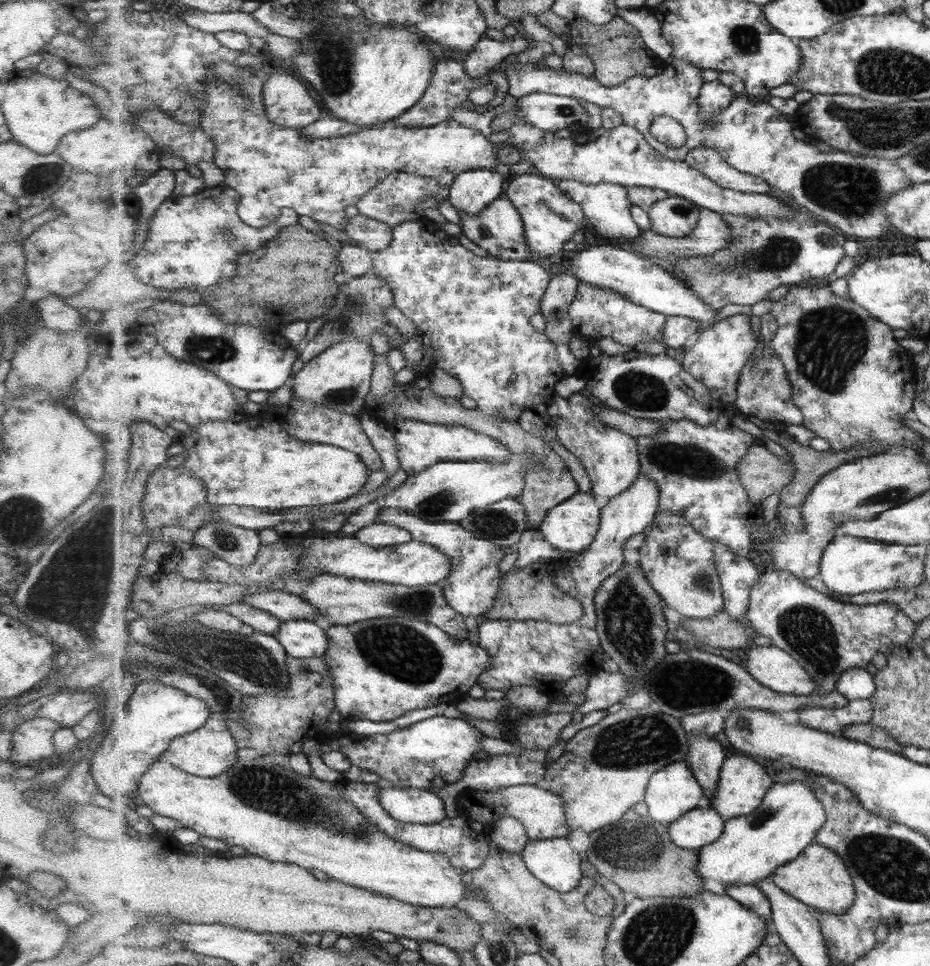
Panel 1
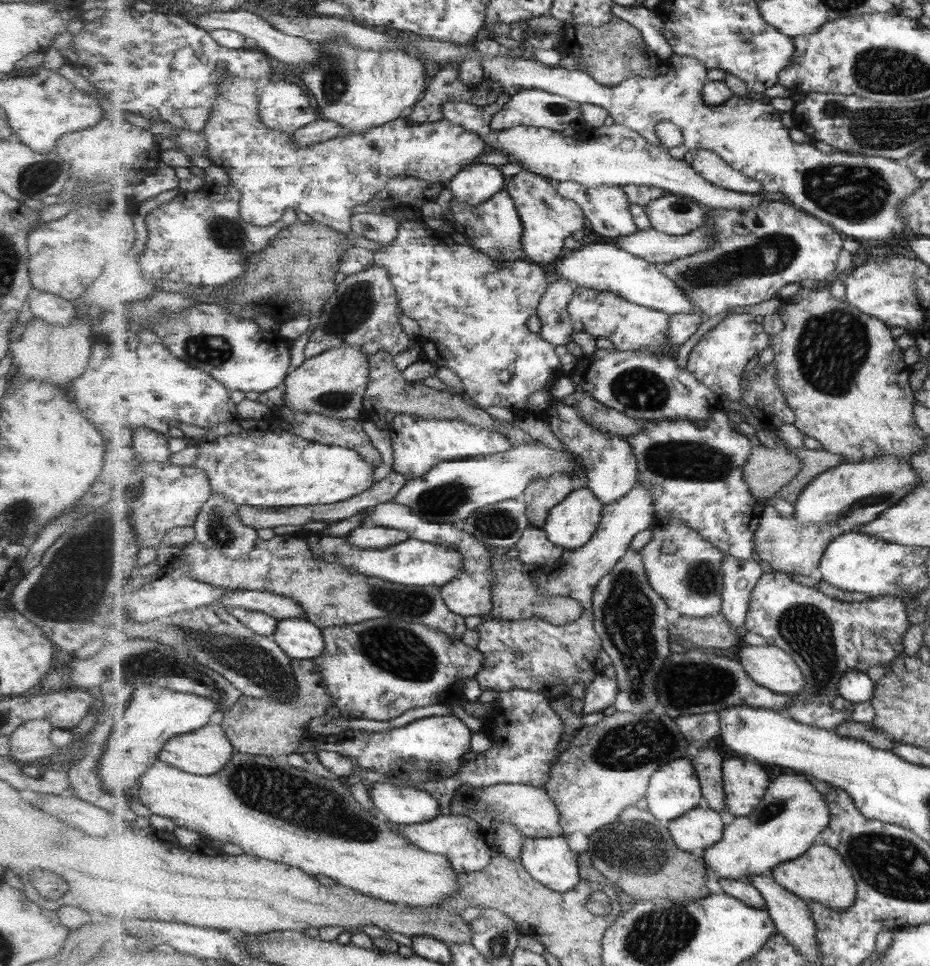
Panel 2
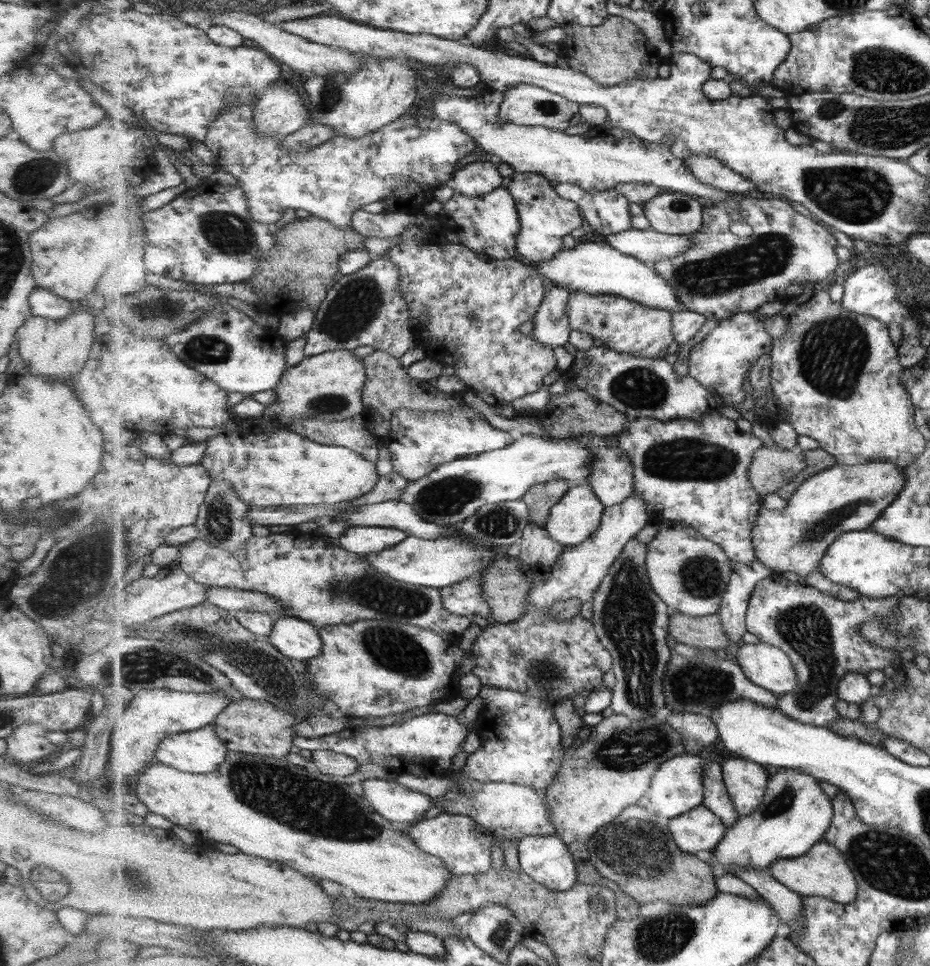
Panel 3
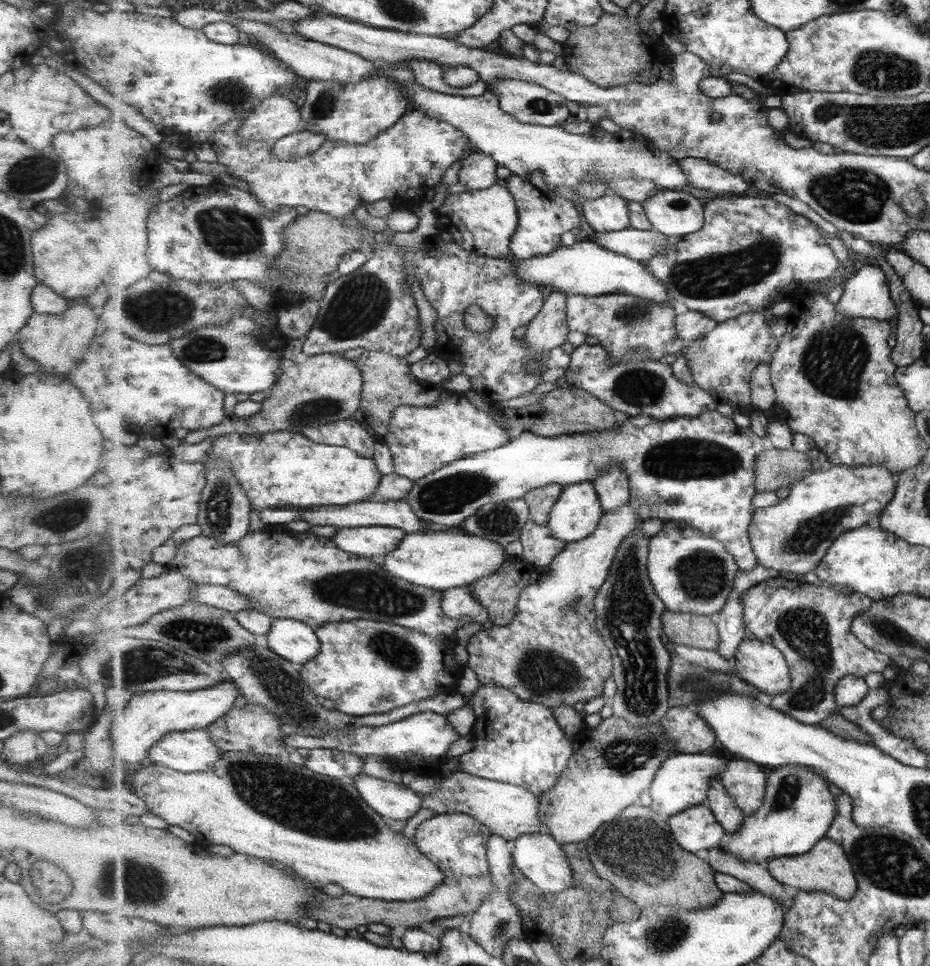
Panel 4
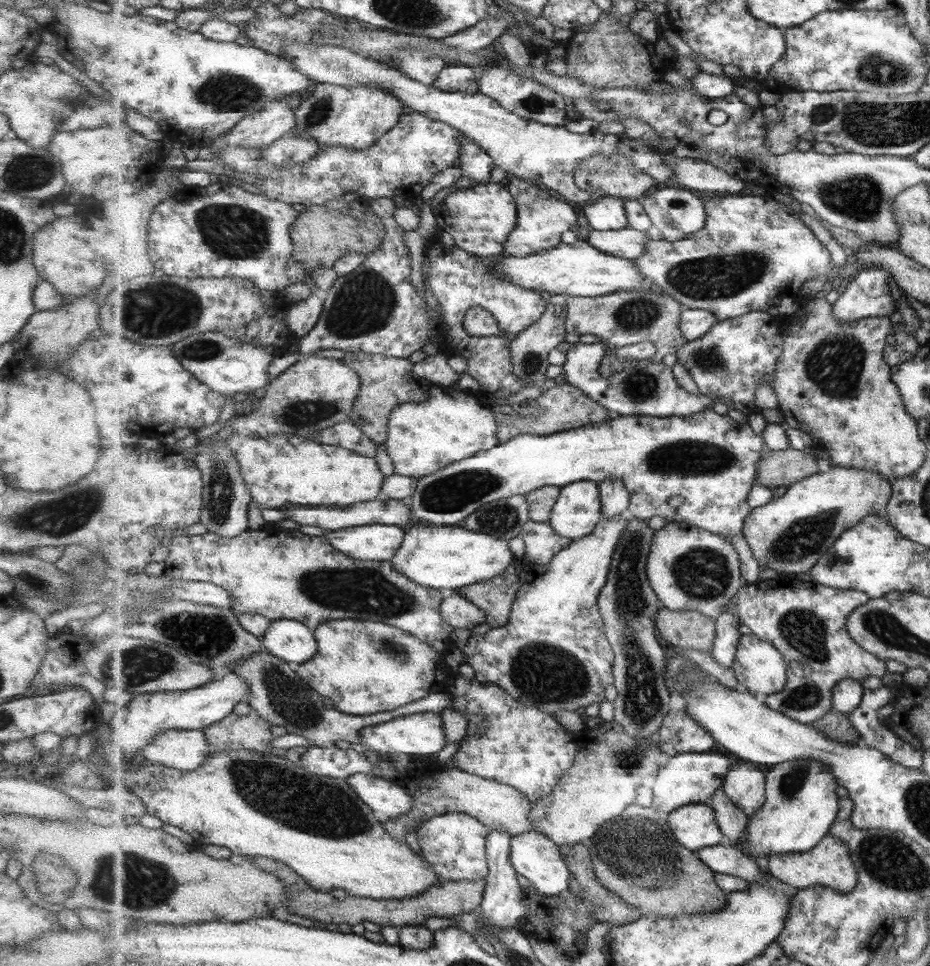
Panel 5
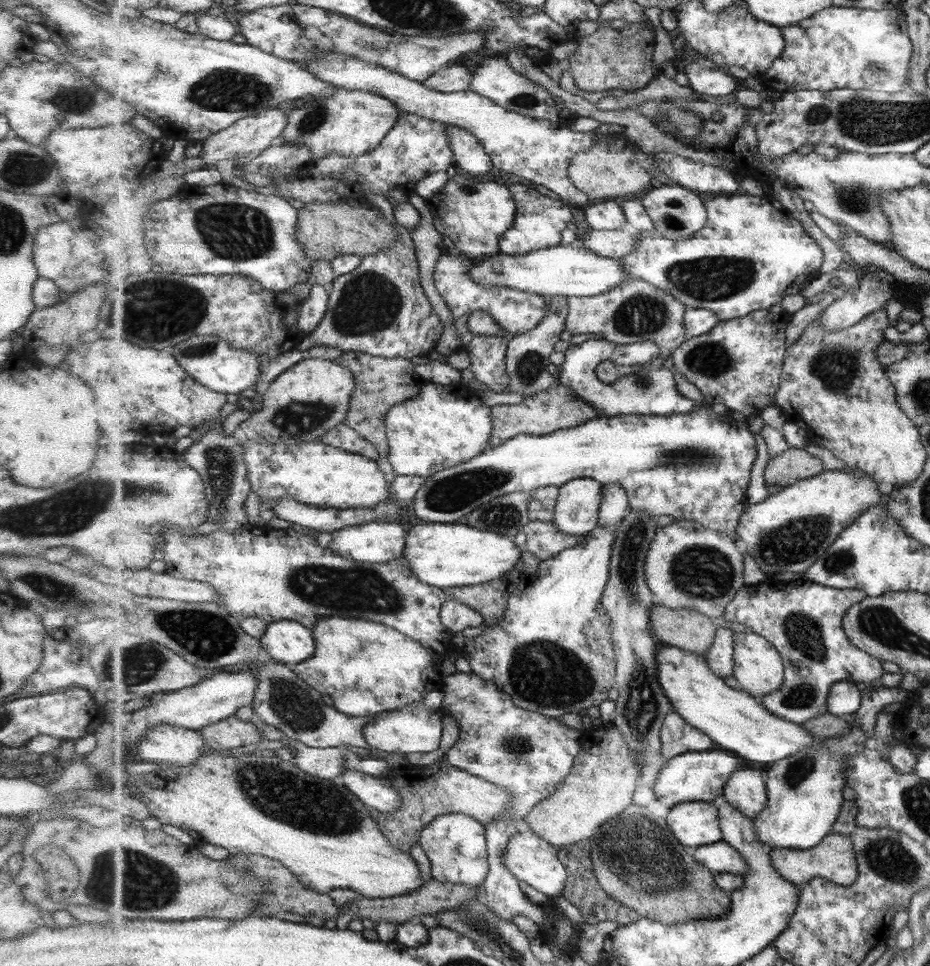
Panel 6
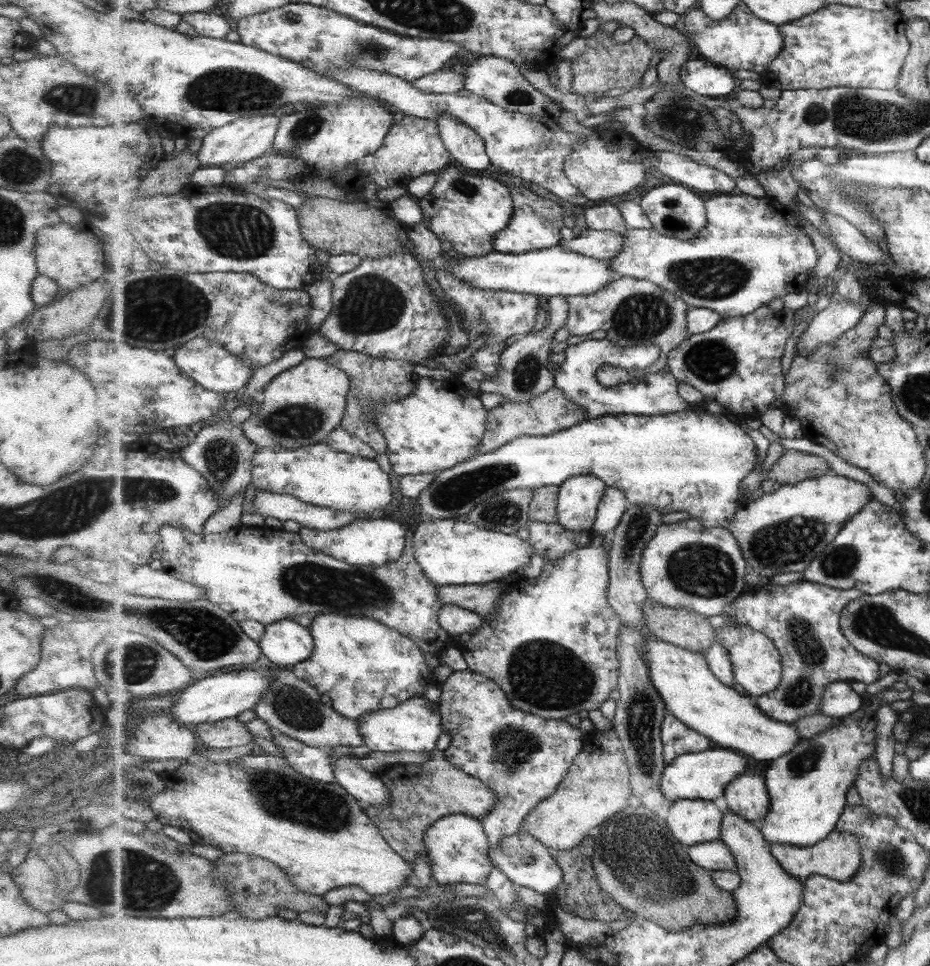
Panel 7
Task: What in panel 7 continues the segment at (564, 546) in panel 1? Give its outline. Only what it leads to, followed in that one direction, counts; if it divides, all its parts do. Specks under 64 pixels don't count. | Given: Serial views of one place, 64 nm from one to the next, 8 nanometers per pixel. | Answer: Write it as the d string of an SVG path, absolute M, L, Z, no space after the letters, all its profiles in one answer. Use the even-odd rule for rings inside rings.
M579 474L569 478L560 486L558 523L575 532L592 531L607 488L607 482L593 474Z

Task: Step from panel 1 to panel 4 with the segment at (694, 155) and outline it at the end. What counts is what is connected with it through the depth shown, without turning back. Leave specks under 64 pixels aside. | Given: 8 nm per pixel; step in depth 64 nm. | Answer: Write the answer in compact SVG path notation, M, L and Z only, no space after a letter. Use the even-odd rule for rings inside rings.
M689 157L677 161L694 188L726 196L754 192L751 184L741 175L731 173L730 170L712 163L708 158Z

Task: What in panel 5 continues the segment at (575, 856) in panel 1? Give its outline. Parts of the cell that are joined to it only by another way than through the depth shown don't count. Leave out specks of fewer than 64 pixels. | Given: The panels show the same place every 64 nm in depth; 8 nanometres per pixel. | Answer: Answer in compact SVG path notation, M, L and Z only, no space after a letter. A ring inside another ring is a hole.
M528 831L512 838L511 863L515 871L525 877L535 888L547 896L560 895L569 890L572 873L565 863L561 846L538 831Z

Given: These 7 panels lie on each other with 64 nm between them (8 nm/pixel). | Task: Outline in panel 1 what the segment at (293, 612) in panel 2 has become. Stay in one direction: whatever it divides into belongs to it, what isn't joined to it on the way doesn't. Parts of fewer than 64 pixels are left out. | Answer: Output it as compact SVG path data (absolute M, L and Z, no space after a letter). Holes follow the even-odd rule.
M265 590L252 594L244 599L241 604L249 604L257 609L269 612L282 621L307 620L320 621L321 611L312 606L301 596L288 593L287 591Z

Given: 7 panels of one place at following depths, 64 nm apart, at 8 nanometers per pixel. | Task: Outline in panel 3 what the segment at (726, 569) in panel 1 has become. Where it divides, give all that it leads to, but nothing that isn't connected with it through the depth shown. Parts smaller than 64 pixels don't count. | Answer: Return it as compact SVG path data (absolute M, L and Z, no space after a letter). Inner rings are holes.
M758 559L751 564L734 562L731 568L731 581L727 583L727 592L718 615L723 621L723 629L727 631L731 644L733 642L740 645L743 634L748 631L746 616L751 592L757 588L759 581L776 571Z

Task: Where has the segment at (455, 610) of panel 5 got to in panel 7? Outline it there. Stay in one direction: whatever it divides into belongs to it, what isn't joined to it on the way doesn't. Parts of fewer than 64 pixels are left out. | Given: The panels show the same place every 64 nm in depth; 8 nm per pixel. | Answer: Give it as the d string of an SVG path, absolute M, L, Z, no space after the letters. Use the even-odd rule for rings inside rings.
M455 604L445 605L439 614L439 623L441 623L443 629L455 638L463 632L475 633L482 628L484 621L483 615Z

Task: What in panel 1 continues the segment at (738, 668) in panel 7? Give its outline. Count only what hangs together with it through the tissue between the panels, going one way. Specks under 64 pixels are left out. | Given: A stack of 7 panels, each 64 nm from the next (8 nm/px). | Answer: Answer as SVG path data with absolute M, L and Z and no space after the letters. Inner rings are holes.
M753 646L747 649L746 658L746 669L775 692L803 696L817 690L817 683L802 663L778 646Z

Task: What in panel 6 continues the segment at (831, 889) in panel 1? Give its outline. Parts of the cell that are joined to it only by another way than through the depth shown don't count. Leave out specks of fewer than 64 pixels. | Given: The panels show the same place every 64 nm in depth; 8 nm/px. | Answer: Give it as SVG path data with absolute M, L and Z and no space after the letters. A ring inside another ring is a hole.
M829 834L819 846L809 850L789 850L789 848L775 848L770 851L771 863L783 879L800 886L811 882L815 878L823 878L835 884L851 885L859 879L858 855L855 845L846 835Z

